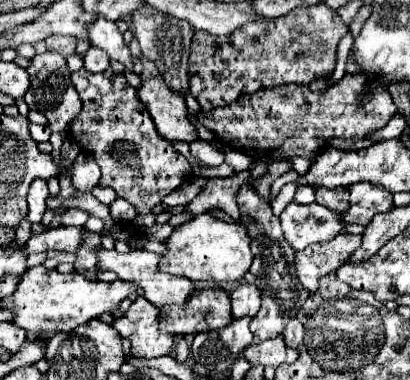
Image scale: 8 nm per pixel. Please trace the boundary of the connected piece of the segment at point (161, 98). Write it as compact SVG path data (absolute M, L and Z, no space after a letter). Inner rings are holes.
M144 60L144 72L140 76L144 82L138 88L138 98L148 108L160 136L168 140L196 140L198 134L188 120L184 96L164 86L164 80L156 74L156 66L152 62Z

